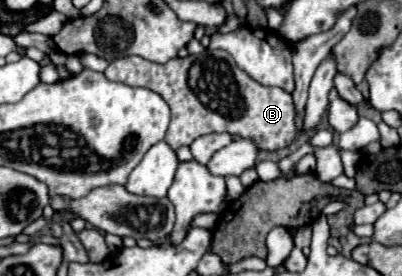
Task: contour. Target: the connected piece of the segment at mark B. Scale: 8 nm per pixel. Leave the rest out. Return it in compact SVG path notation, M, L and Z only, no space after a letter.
M205 50L201 56L173 58L167 64L153 64L141 56L125 56L113 60L107 66L105 76L127 86L149 88L169 104L171 124L165 142L173 150L211 132L253 136L261 144L261 150L285 148L297 136L291 94L255 82L225 50Z

